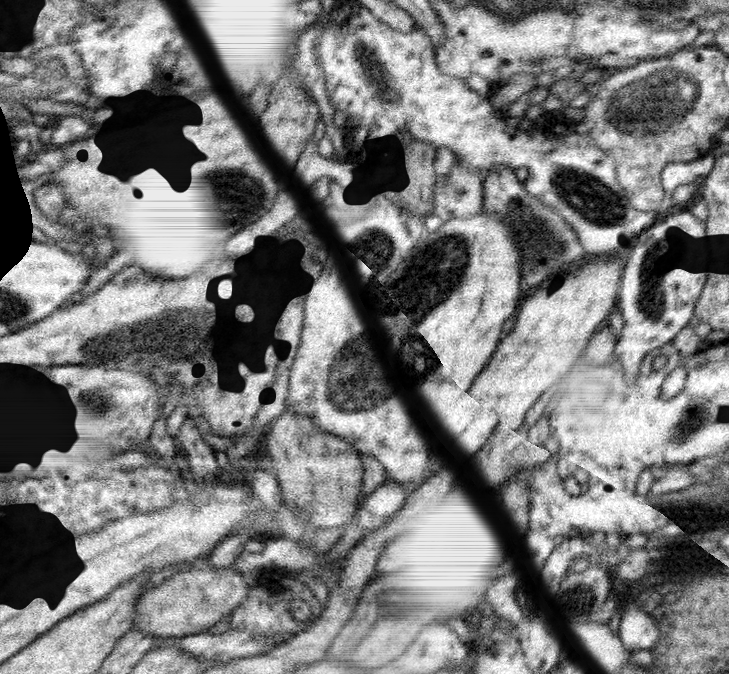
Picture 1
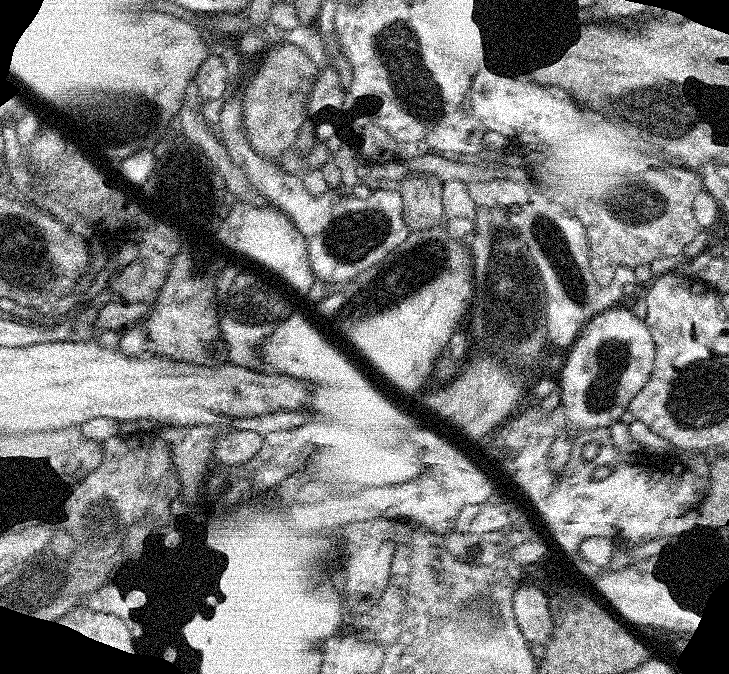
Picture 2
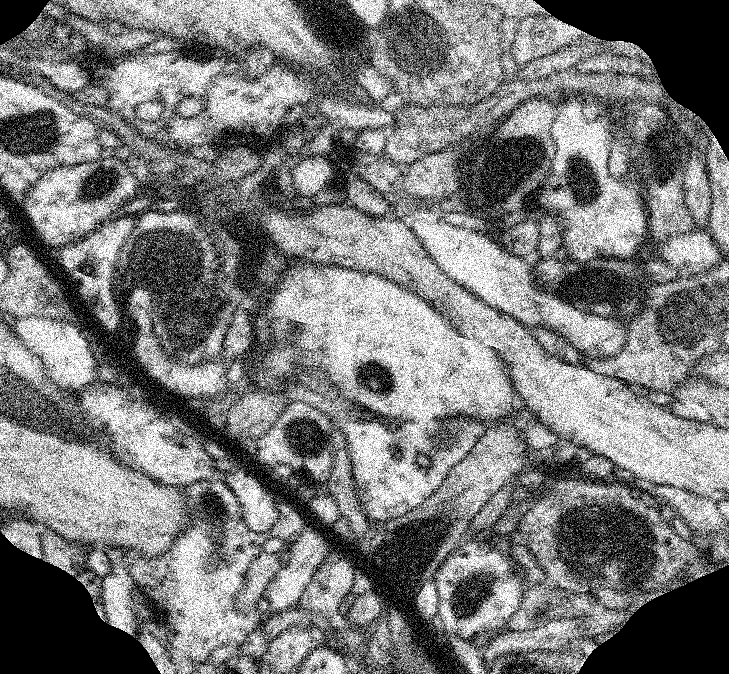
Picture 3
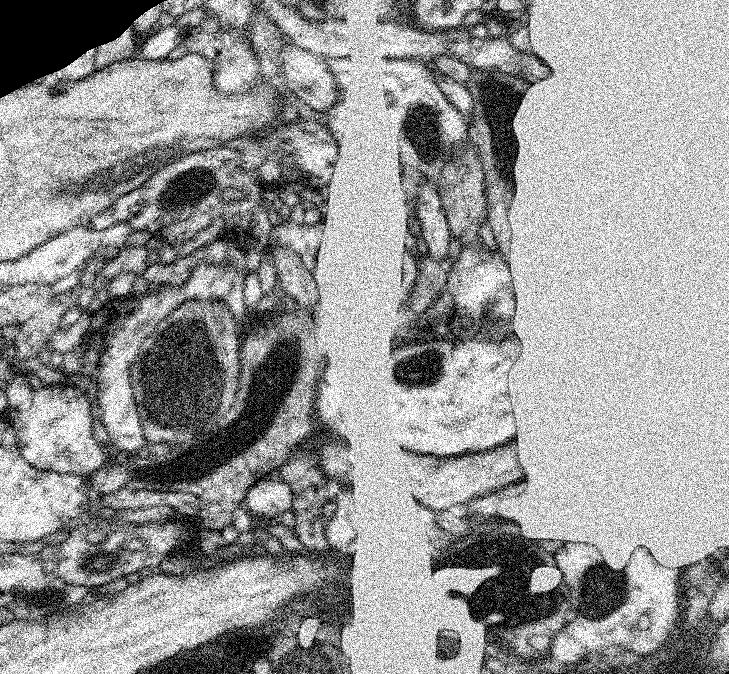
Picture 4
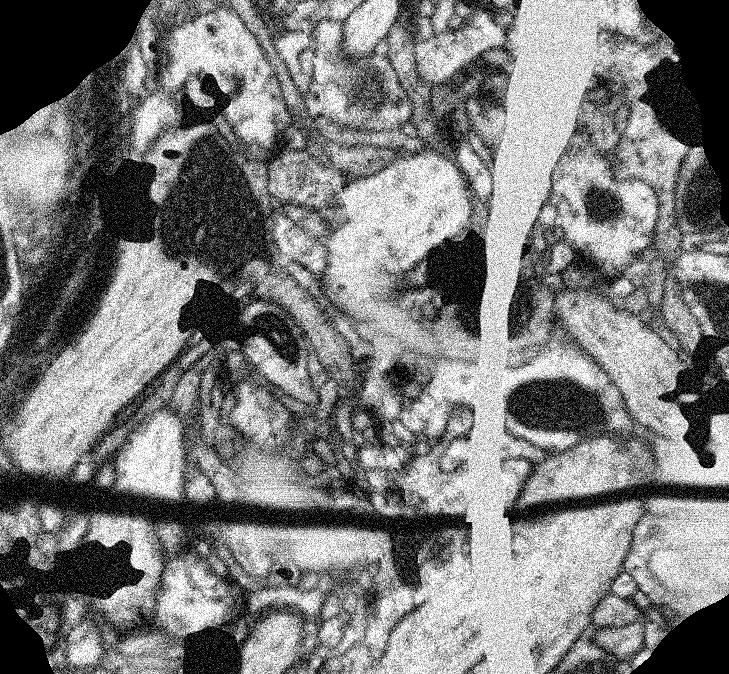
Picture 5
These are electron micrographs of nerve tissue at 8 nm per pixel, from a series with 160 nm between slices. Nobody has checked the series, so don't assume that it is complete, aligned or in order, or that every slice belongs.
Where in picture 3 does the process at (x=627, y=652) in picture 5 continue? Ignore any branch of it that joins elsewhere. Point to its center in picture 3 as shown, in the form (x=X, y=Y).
(x=62, y=558)

